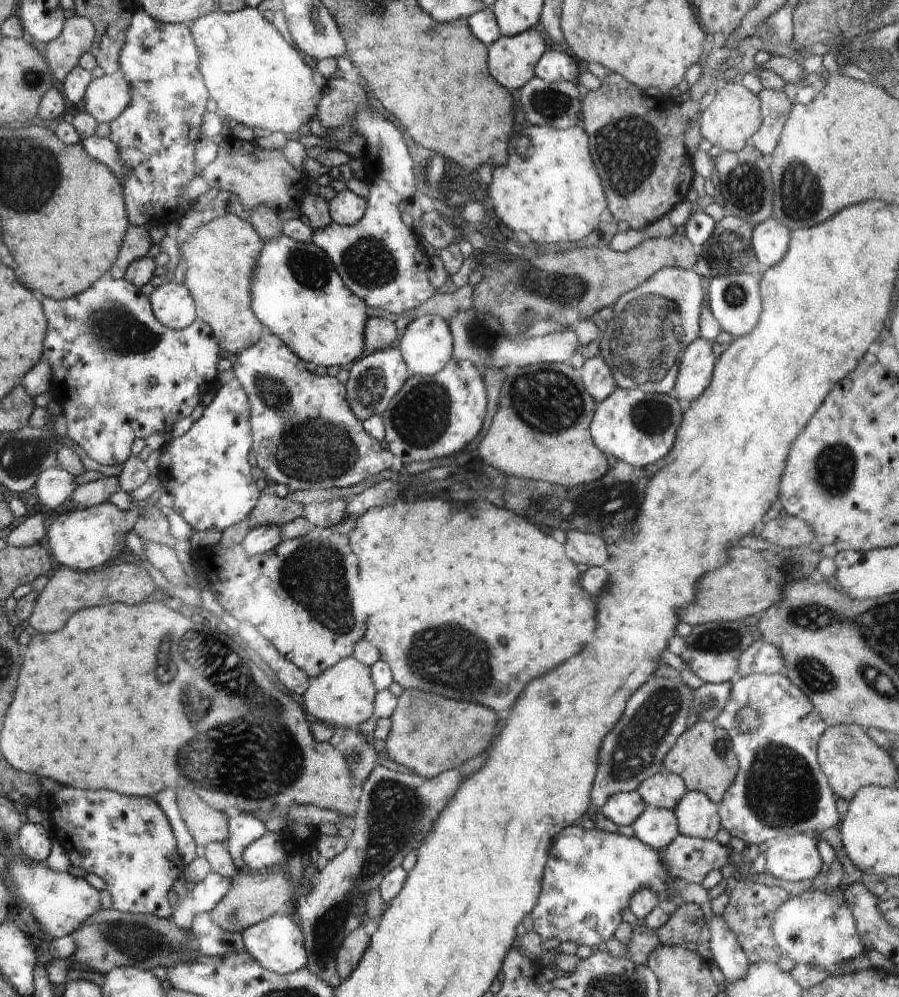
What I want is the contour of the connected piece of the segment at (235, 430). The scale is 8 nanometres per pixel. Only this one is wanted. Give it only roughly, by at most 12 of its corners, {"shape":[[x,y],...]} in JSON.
{"shape":[[222,385],[156,475],[195,531],[219,535],[260,492],[245,389]]}

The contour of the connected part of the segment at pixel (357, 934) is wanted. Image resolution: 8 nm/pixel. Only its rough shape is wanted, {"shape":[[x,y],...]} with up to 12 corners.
{"shape":[[364,926],[356,927],[336,953],[336,968],[346,980],[370,942]]}

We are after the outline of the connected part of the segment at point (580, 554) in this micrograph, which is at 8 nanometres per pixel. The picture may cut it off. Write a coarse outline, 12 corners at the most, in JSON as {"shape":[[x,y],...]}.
{"shape":[[567,532],[566,556],[576,564],[608,560],[600,535]]}

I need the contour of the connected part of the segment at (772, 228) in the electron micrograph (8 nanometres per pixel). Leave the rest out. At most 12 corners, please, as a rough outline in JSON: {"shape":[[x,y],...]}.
{"shape":[[768,217],[751,241],[763,268],[786,254],[791,230]]}

